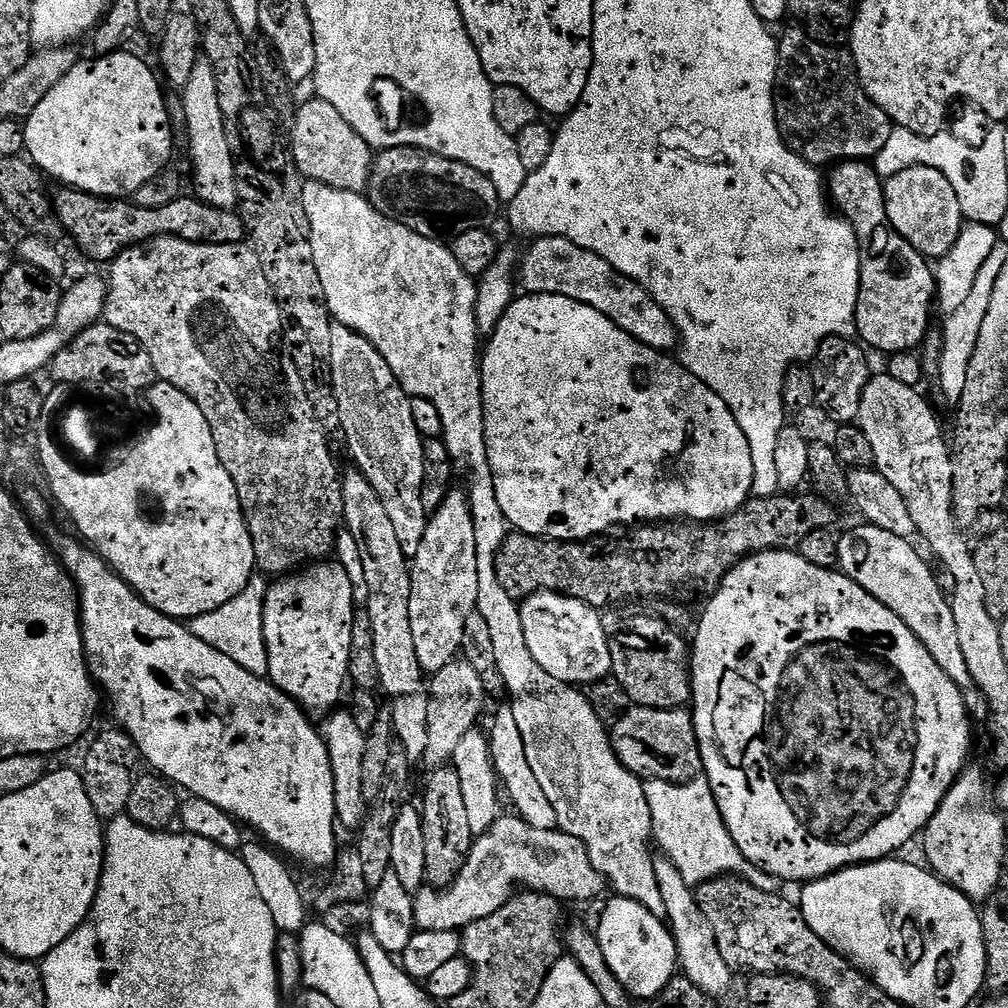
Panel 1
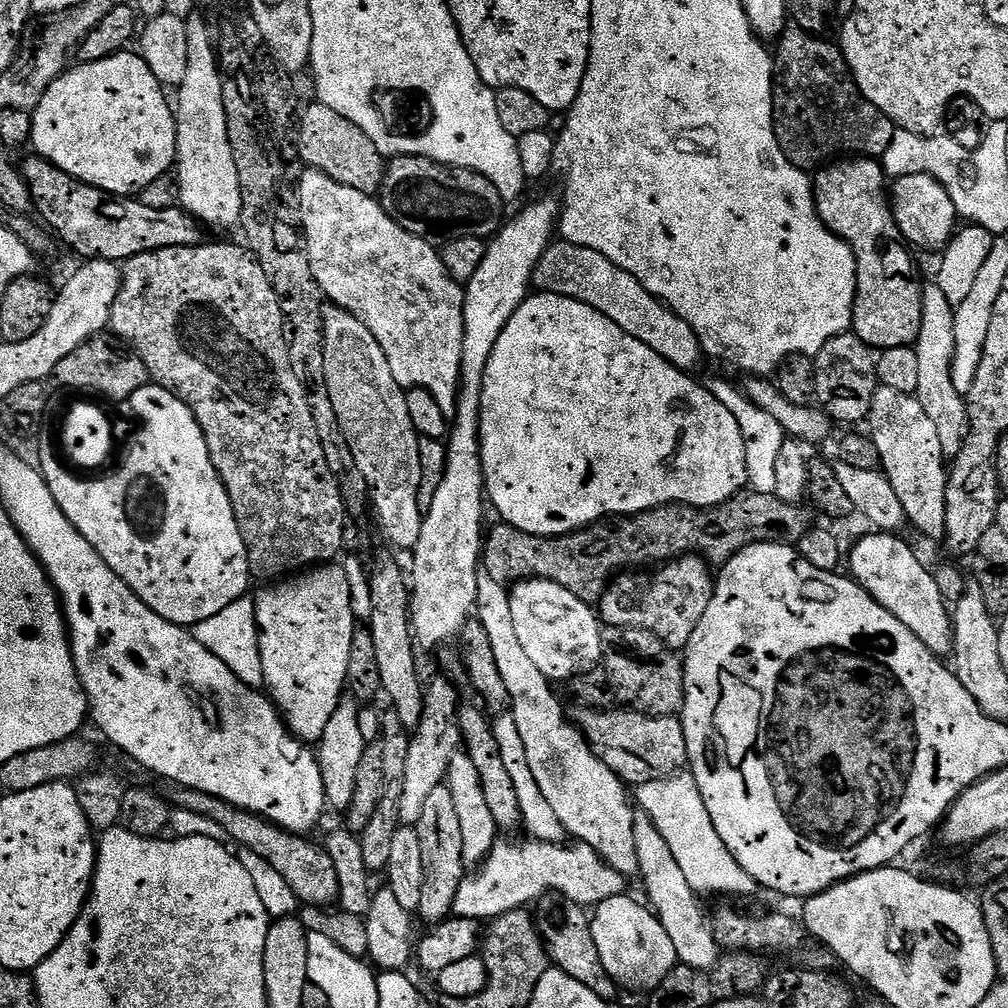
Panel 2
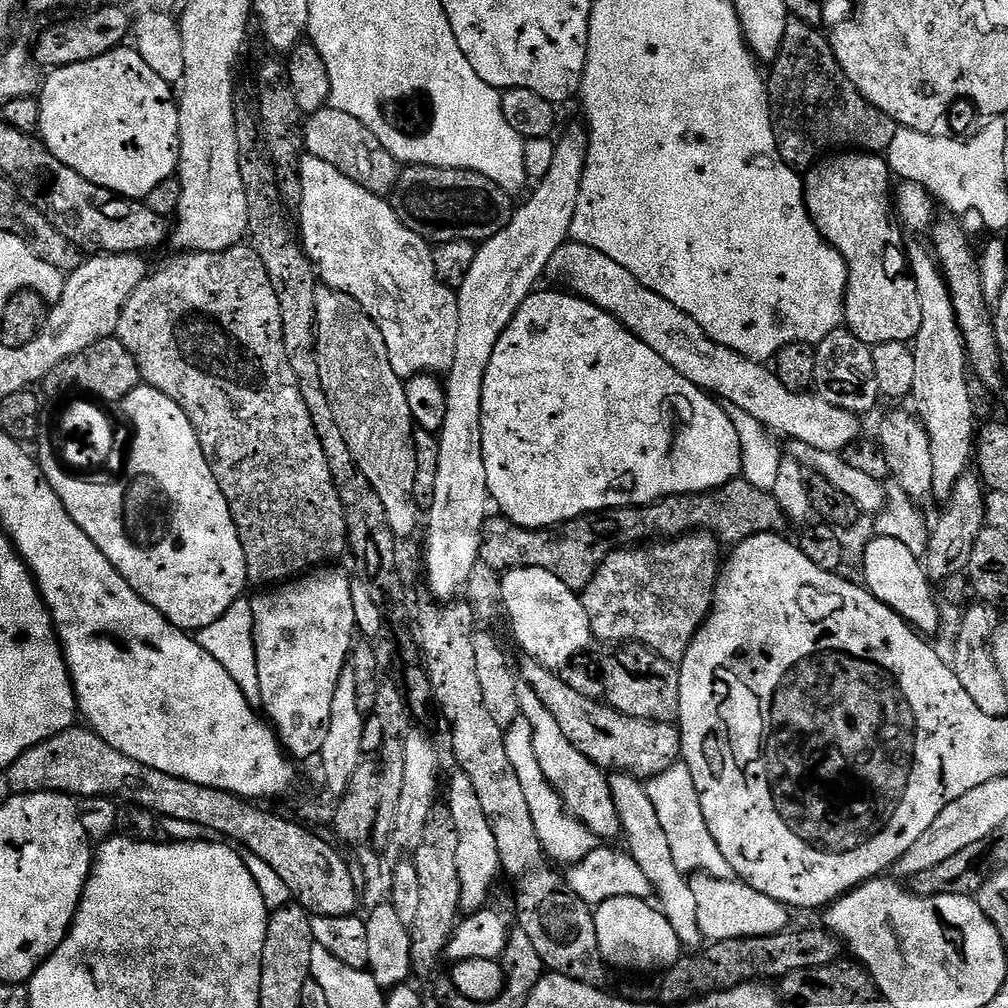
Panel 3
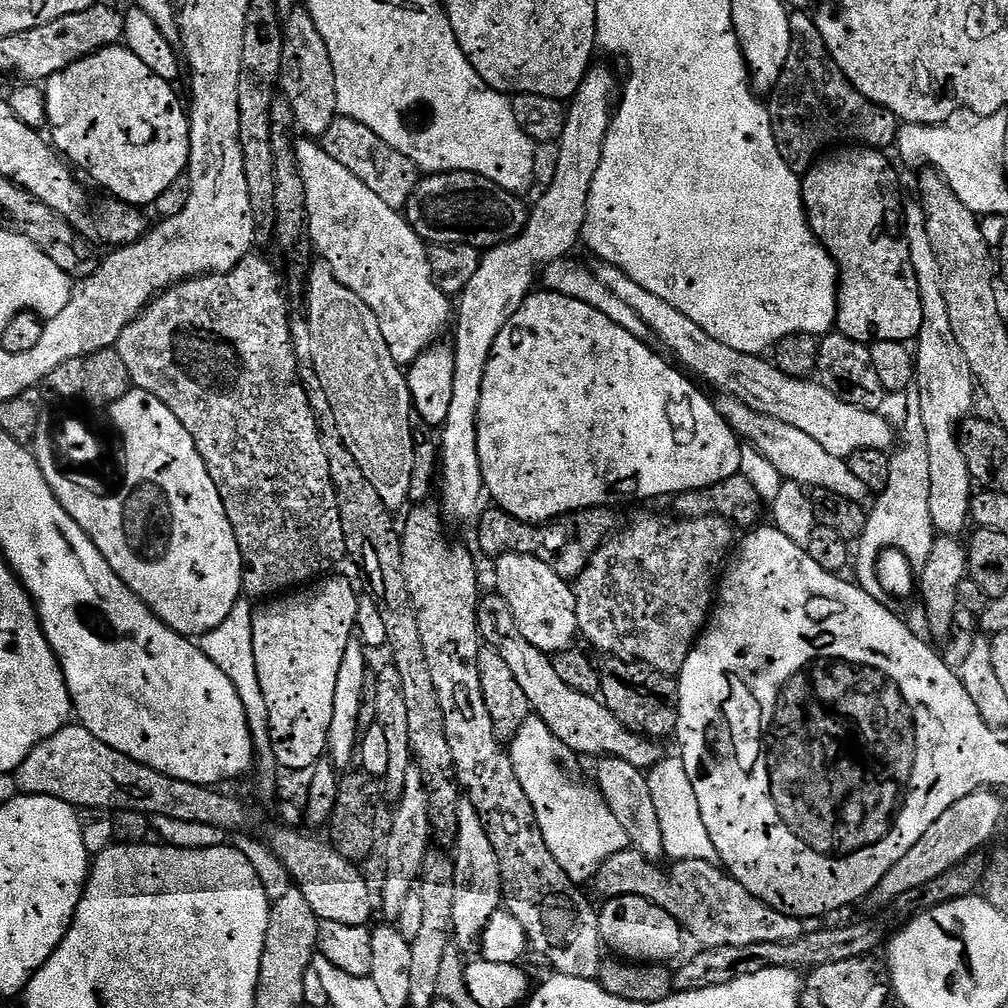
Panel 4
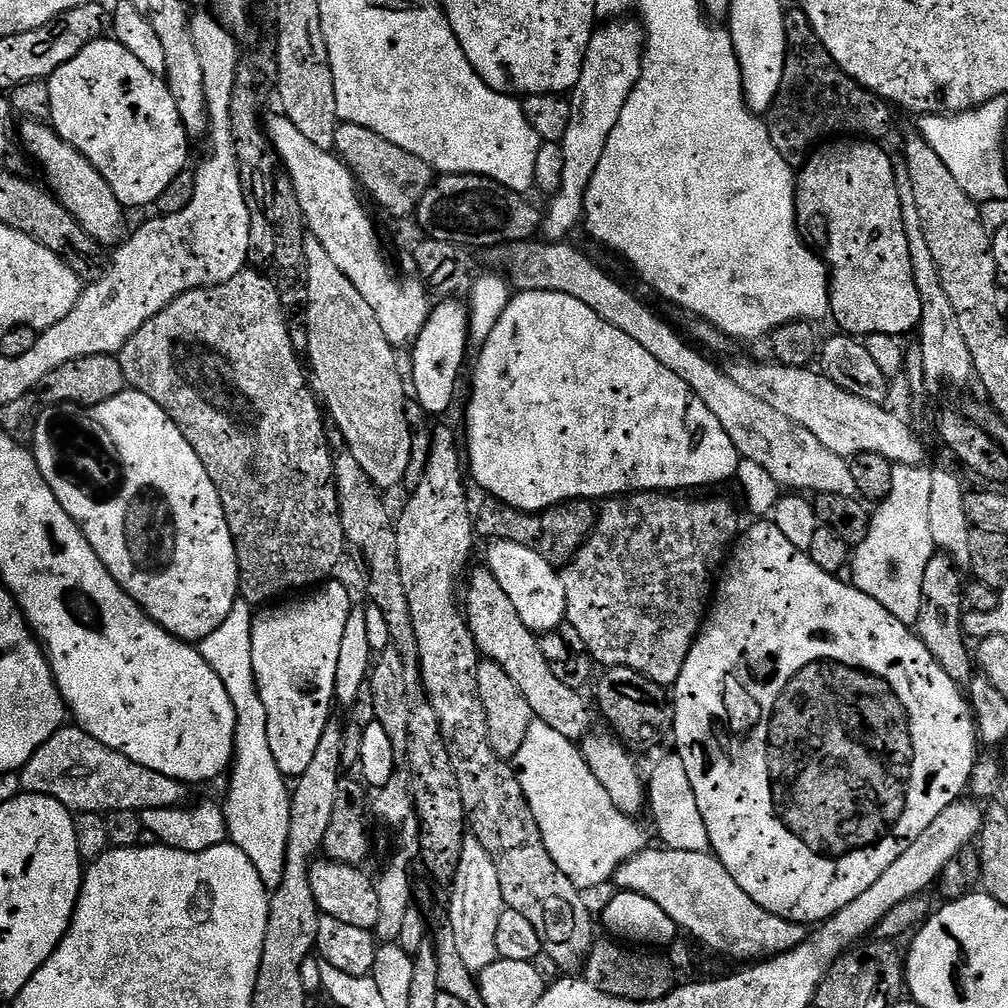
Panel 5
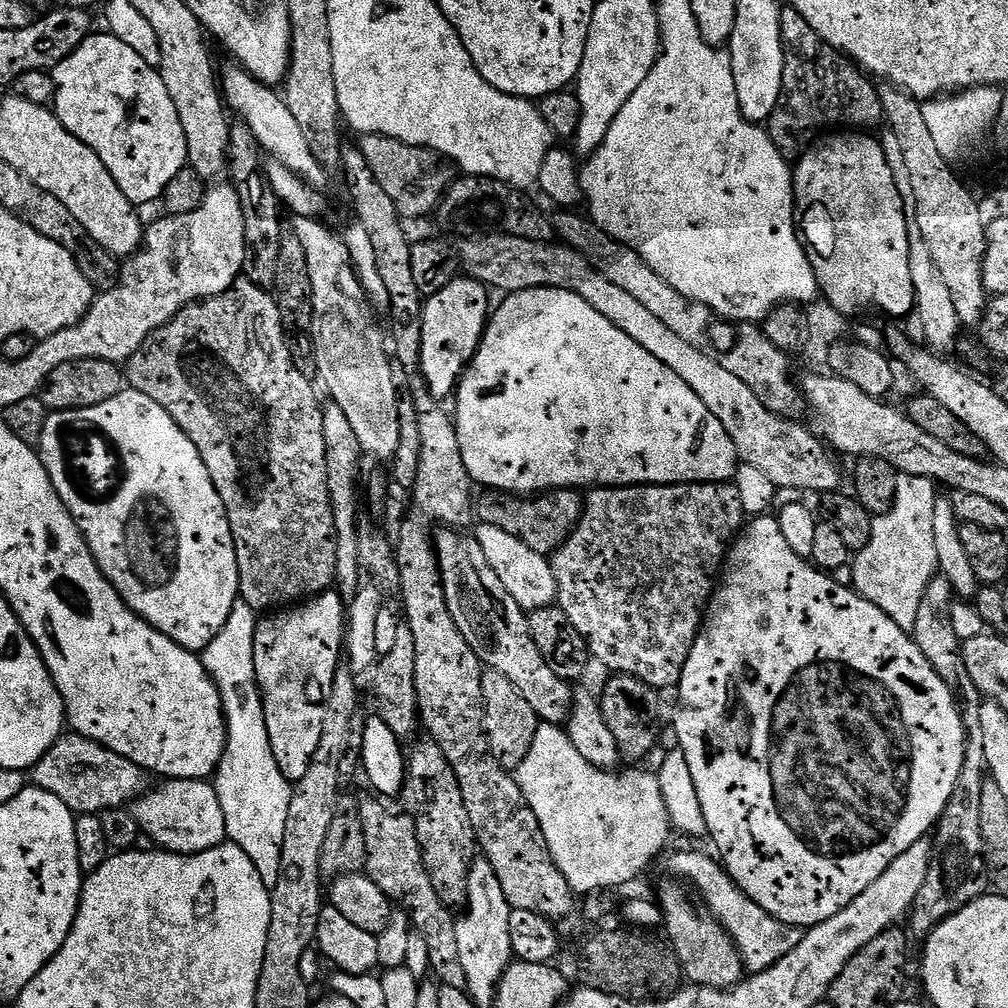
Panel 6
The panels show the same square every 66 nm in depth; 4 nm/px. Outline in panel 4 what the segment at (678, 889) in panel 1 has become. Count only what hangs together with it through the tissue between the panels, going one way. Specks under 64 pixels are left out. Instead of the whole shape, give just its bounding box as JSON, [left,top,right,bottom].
[595,758,664,861]

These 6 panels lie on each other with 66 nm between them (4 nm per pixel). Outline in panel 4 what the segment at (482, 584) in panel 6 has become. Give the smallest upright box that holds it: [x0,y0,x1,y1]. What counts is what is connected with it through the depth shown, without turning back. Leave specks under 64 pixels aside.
[476,594,665,770]

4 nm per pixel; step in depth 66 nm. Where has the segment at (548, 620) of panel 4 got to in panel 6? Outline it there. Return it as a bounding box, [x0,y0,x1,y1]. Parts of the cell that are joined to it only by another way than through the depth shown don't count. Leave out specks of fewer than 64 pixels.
[474,522,557,614]

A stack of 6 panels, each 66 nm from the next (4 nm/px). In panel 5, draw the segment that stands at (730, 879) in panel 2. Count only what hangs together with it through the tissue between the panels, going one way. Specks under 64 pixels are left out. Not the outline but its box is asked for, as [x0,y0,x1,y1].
[646,754,709,851]

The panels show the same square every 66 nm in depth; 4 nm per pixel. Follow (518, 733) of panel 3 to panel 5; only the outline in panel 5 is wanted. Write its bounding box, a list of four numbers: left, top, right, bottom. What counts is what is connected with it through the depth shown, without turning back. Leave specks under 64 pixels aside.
[514,719,646,890]

